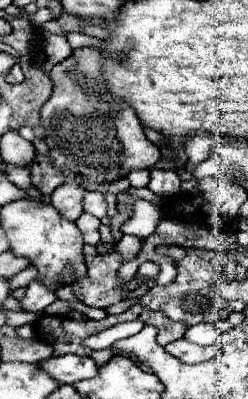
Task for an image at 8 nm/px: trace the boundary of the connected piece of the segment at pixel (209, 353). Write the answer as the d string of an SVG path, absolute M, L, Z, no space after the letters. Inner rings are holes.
M177 339L169 345L165 345L167 353L171 353L173 357L177 357L179 361L187 363L187 365L195 365L195 363L203 363L213 359L219 353L219 345L209 345L209 347L201 347L195 343L189 343L187 339Z

